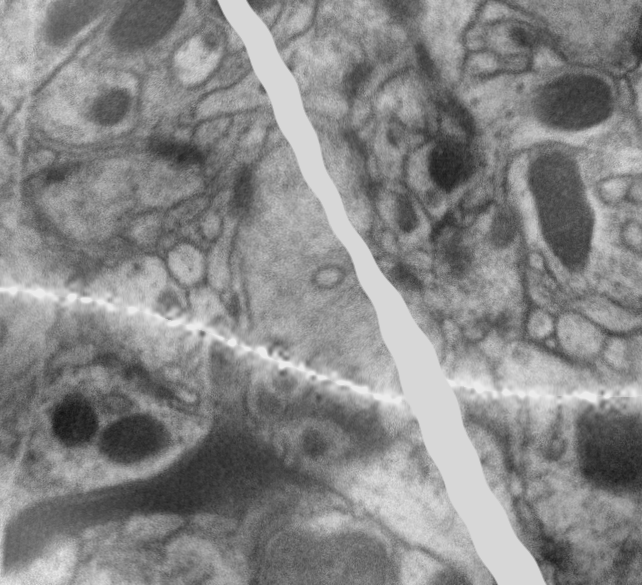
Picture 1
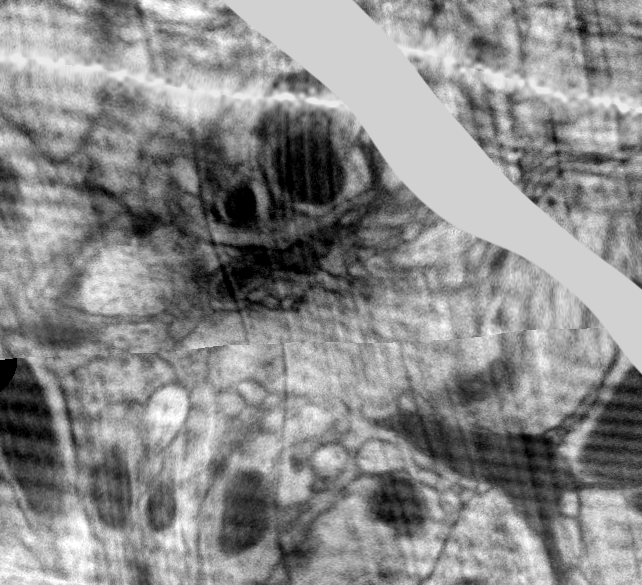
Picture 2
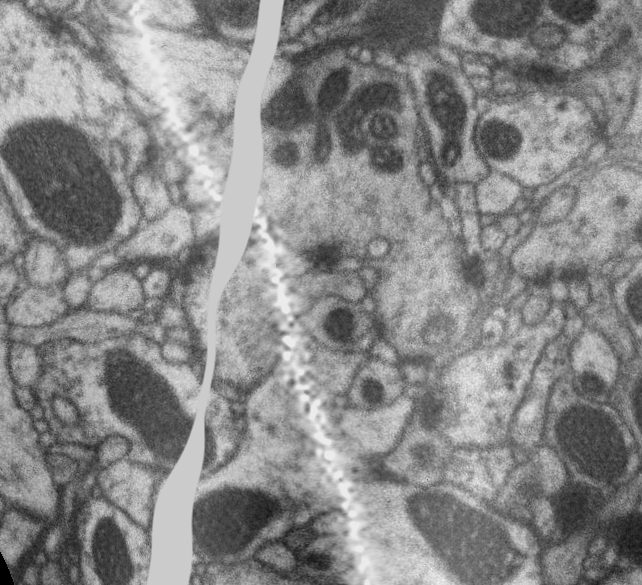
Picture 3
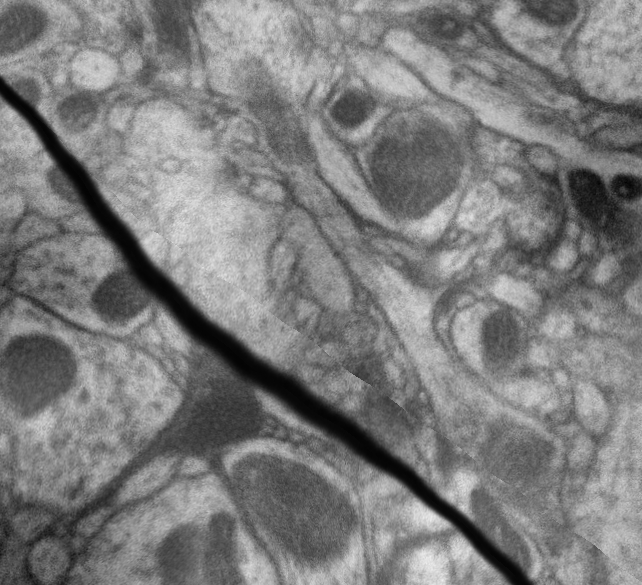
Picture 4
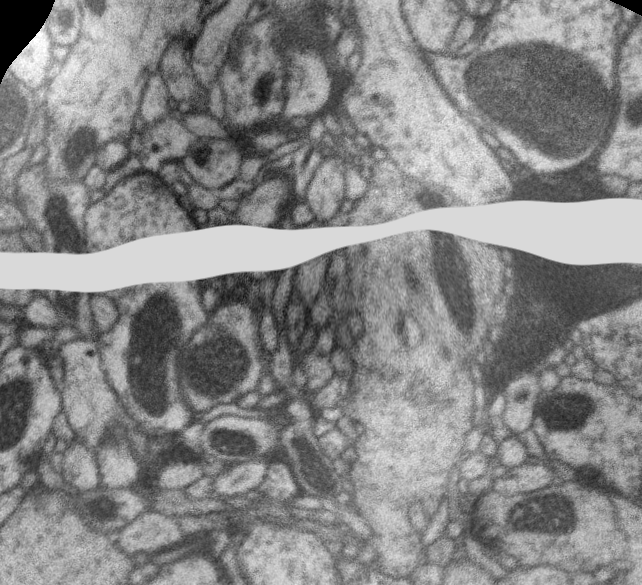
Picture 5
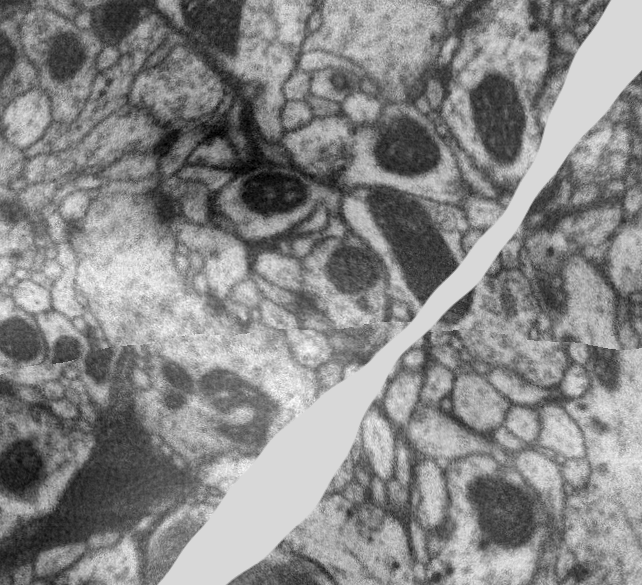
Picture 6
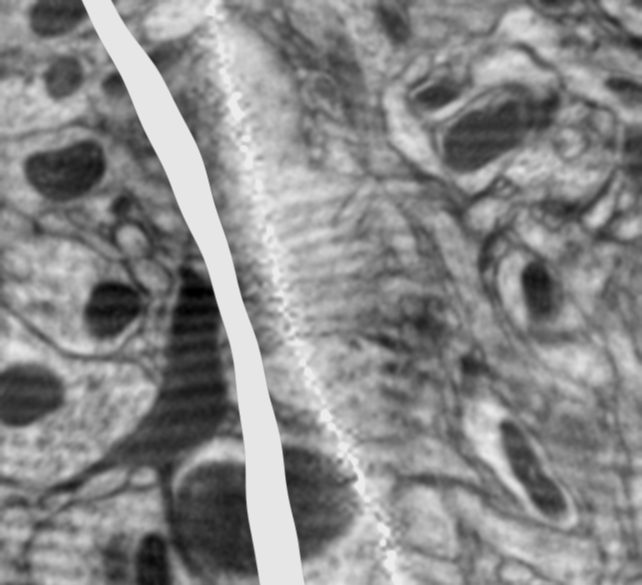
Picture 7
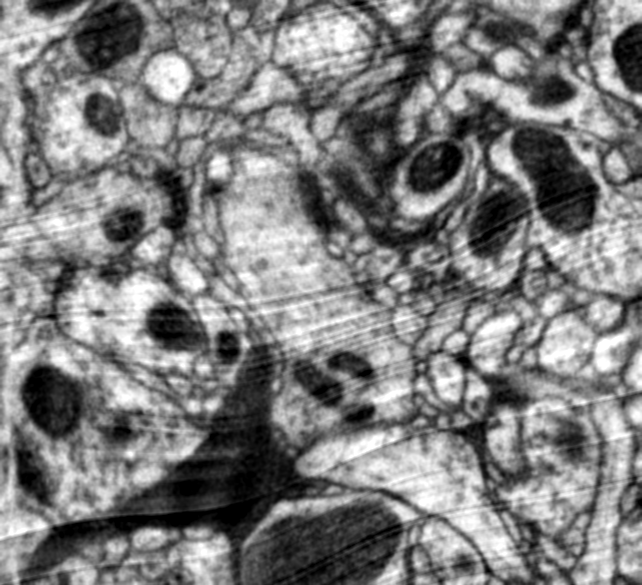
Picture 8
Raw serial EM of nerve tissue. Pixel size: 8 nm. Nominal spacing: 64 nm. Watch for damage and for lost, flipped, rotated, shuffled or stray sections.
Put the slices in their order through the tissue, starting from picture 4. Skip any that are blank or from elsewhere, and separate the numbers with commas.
4, 7, 2, 5, 8, 6, 1, 3

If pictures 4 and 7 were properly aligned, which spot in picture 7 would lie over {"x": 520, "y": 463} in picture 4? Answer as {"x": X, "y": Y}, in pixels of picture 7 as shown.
{"x": 577, "y": 438}

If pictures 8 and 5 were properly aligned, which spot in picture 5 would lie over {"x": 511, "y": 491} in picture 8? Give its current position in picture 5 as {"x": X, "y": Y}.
{"x": 327, "y": 52}

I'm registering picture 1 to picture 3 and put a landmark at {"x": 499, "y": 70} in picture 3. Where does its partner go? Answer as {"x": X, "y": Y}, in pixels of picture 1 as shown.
{"x": 167, "y": 389}

